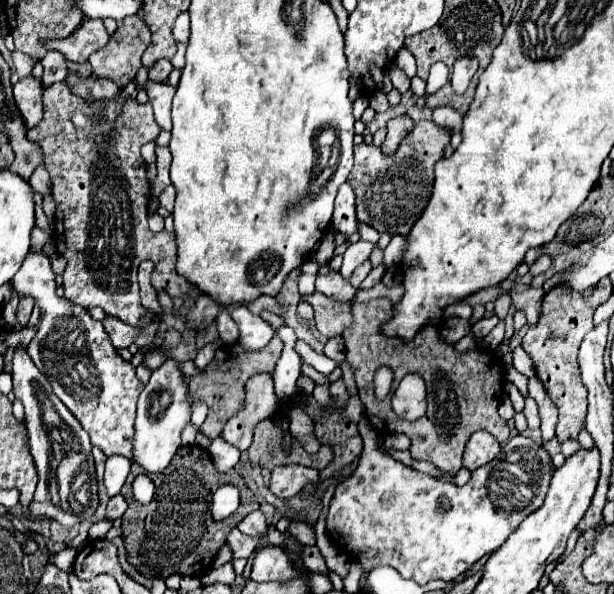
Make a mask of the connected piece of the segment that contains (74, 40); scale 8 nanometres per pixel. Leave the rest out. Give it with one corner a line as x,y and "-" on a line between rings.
89,19
89,21
83,21
81,29
75,31
73,35
59,39
59,41
49,41
47,47
61,51
73,63
83,63
83,61
87,61
87,57
91,53
105,47
107,43
109,43
109,33
105,29
103,21

